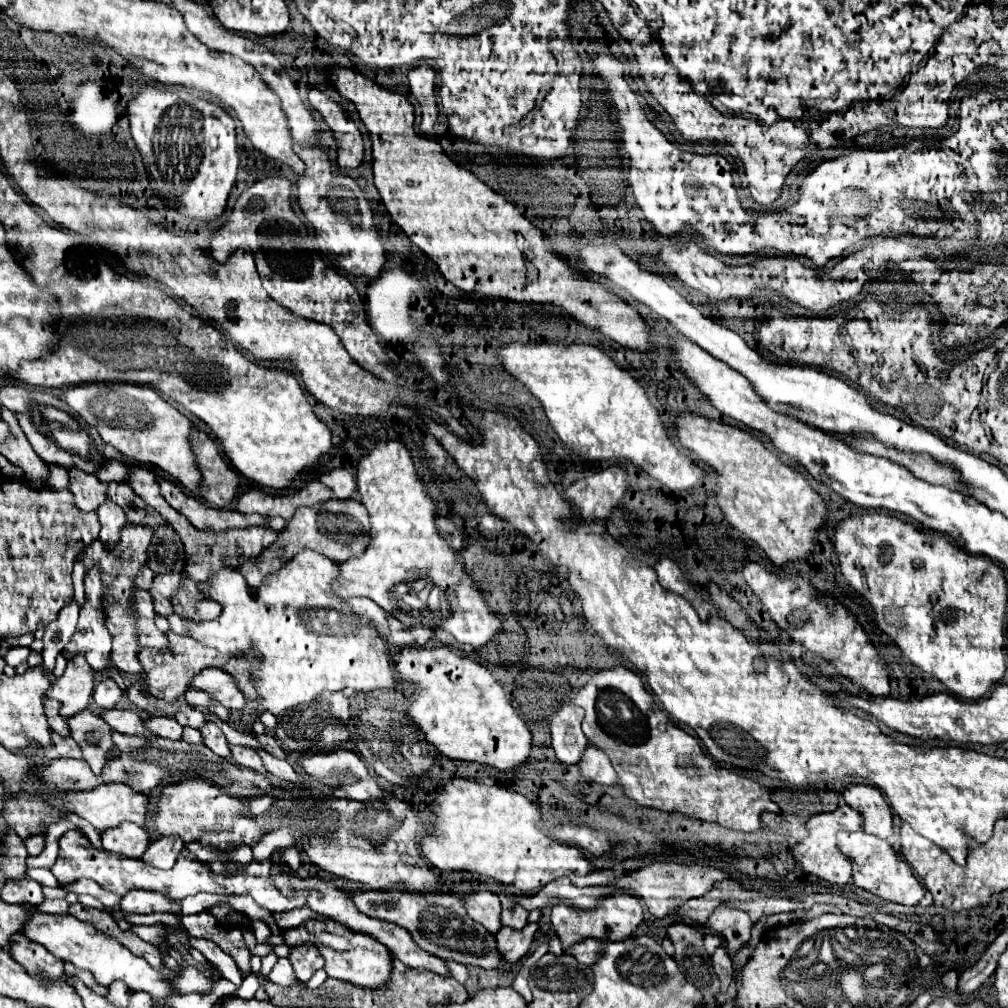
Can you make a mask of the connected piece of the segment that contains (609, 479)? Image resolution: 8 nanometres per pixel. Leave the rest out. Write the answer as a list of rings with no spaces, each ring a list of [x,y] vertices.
[[[613,464],[573,482],[565,490],[565,498],[581,510],[583,518],[601,520],[607,518],[621,504],[627,490],[629,472],[621,464]]]

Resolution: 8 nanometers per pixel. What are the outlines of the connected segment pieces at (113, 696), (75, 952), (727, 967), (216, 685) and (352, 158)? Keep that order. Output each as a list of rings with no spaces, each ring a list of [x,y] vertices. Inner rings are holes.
[[[105,678],[103,682],[97,684],[93,700],[99,708],[113,708],[121,696],[123,696],[123,690],[119,688],[119,684],[113,678]]]
[[[35,912],[31,920],[23,928],[25,936],[41,946],[45,946],[53,956],[59,956],[63,962],[71,962],[73,966],[81,970],[89,970],[95,980],[103,986],[109,986],[115,980],[123,980],[131,990],[135,992],[147,992],[153,1000],[167,1000],[171,996],[185,996],[189,992],[207,994],[213,988],[213,980],[209,980],[203,972],[199,972],[195,966],[181,968],[179,972],[169,970],[163,966],[161,970],[155,970],[147,964],[145,958],[139,958],[131,954],[125,946],[121,946],[115,938],[109,934],[97,930],[89,922],[81,922],[75,916],[61,916],[61,914],[41,914]]]
[[[719,946],[713,954],[713,968],[721,980],[721,992],[727,992],[727,986],[733,982],[733,962],[725,946]]]
[[[205,668],[193,680],[193,686],[209,692],[229,710],[241,710],[247,704],[247,698],[239,688],[237,678],[221,668]]]
[[[311,86],[309,90],[309,102],[315,110],[321,112],[325,122],[329,124],[333,136],[337,138],[337,164],[341,168],[357,168],[363,160],[363,136],[355,122],[351,122],[341,104],[329,100],[323,90]]]

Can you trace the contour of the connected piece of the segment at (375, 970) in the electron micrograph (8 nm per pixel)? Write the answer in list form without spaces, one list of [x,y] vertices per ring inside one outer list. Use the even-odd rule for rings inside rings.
[[[359,932],[357,936],[357,946],[351,946],[351,950],[355,952],[355,956],[339,956],[337,950],[333,946],[327,944],[327,940],[323,940],[325,944],[317,944],[317,948],[321,950],[323,958],[325,958],[325,972],[329,978],[337,978],[343,982],[351,982],[355,986],[363,986],[363,988],[381,988],[391,980],[393,974],[393,956],[387,950],[385,944],[381,944],[377,938]]]

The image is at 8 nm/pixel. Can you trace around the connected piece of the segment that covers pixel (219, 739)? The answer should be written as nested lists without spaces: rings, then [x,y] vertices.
[[[207,722],[203,728],[201,728],[201,734],[203,734],[203,742],[207,748],[211,748],[217,756],[221,758],[231,758],[231,750],[229,750],[229,744],[223,736],[223,732],[219,730],[219,726],[215,722]]]

